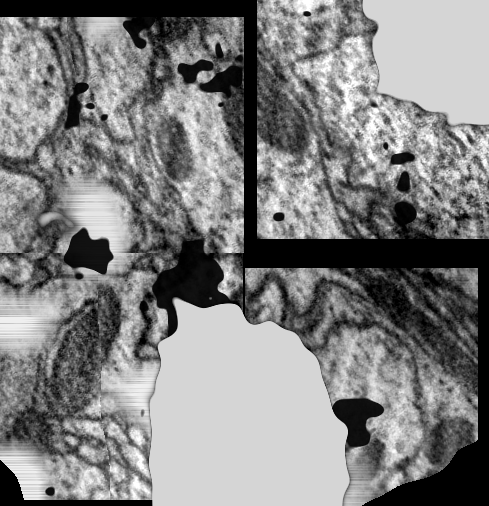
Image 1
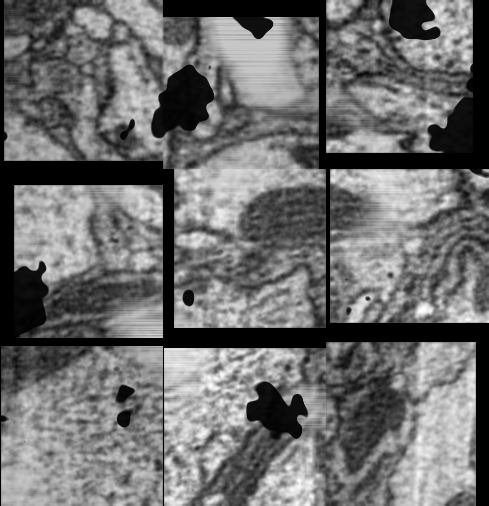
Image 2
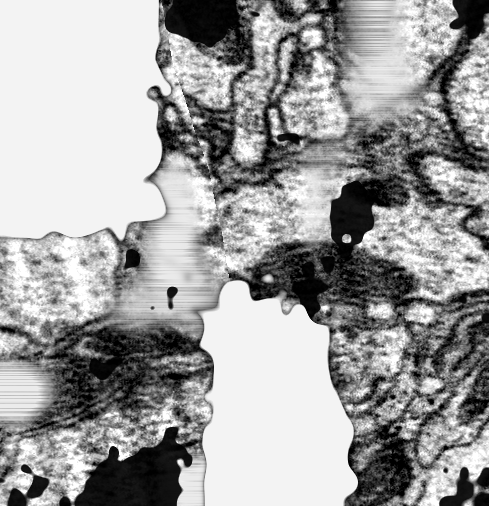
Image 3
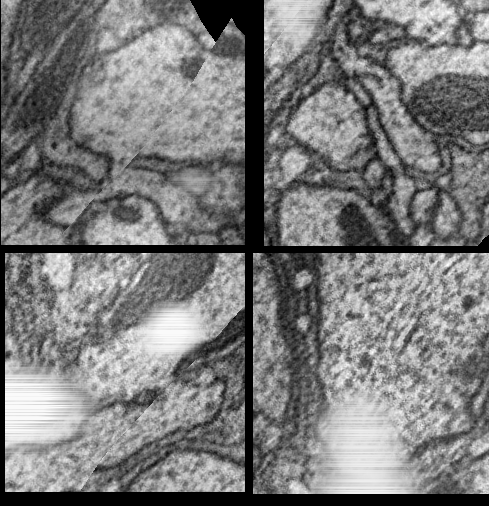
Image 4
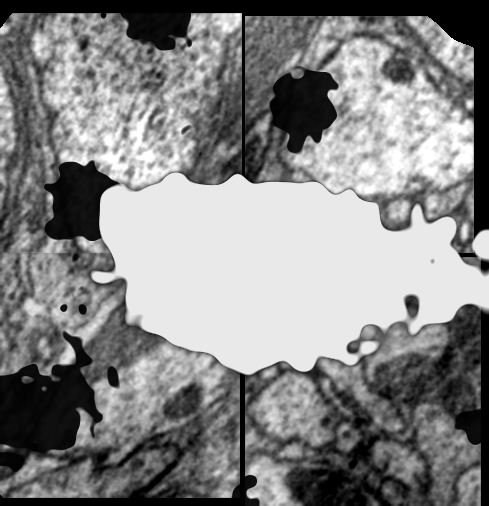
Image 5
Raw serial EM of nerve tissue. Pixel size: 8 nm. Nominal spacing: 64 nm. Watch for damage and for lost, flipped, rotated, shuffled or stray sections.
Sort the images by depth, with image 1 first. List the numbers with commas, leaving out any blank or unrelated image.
1, 4, 2, 3, 5

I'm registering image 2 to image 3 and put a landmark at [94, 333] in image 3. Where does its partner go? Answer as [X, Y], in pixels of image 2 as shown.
[84, 290]

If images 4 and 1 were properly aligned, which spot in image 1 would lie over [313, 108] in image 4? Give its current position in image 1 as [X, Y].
[125, 203]

